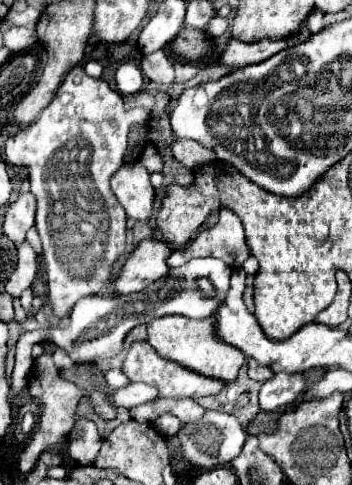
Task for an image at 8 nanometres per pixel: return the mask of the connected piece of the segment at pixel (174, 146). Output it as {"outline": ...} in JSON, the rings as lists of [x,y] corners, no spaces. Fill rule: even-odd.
{"outline":[[[175,134],[171,136],[171,152],[173,152],[173,158],[179,160],[189,170],[197,170],[215,160],[213,150],[203,148],[199,142],[191,138],[179,138]]]}

